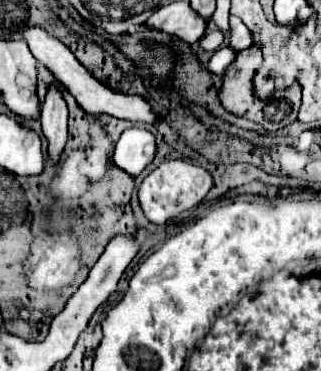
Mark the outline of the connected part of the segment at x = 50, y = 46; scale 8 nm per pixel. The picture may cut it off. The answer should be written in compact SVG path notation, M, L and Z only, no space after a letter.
M27 28L25 30L25 42L29 44L31 54L55 76L55 80L59 84L63 84L63 88L77 100L77 104L81 106L83 112L99 116L99 114L109 114L115 118L123 118L123 120L141 120L141 122L149 122L155 124L157 116L151 112L151 106L141 98L141 96L129 96L129 94L119 94L109 90L107 86L103 86L101 82L97 82L79 62L77 58L71 54L71 50L61 44L57 38L51 38L43 28Z

